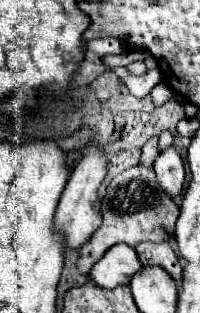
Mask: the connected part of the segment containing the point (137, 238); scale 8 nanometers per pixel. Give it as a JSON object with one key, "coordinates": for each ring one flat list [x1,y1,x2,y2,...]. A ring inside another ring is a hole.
{"coordinates":[[135,165,127,171,123,171,121,175,117,175,109,183,107,195,101,201,101,215,103,215,101,227,93,233,89,243,85,243,79,249,77,269,83,275,89,273,91,267,103,257,103,253,117,243,127,243,127,245,135,247,143,239,153,241,153,243,169,241,175,235,179,207,175,207,173,197,167,197,167,193,163,193,163,187,159,185,159,181,155,177,153,167]]}

